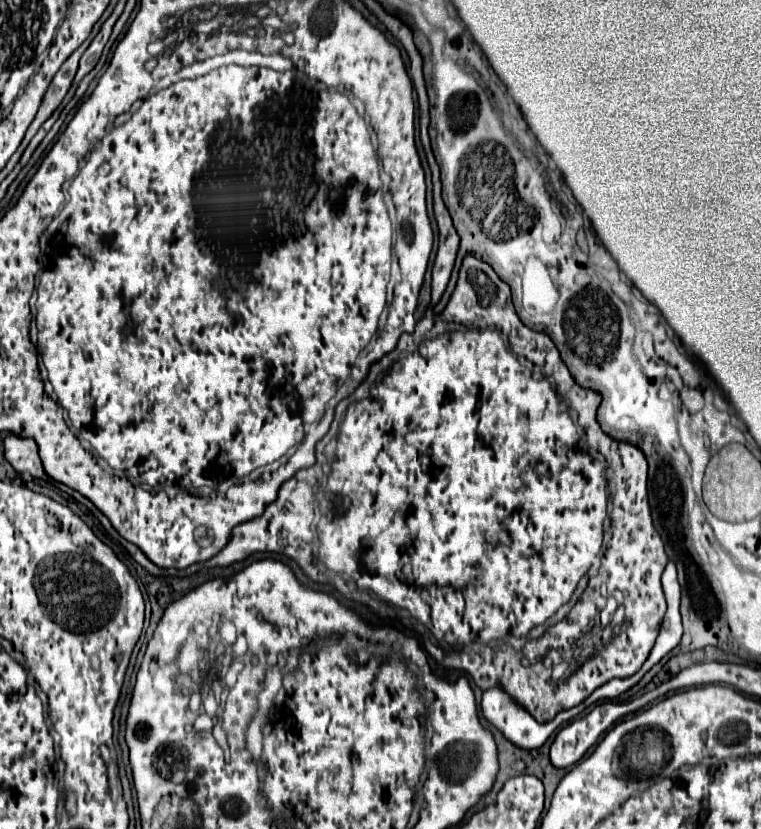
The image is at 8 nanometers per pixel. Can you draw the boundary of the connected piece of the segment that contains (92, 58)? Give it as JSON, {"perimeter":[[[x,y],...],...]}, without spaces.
{"perimeter":[[[94,38],[94,42],[88,46],[88,50],[84,52],[84,56],[80,60],[80,68],[78,68],[78,74],[74,78],[74,86],[78,86],[80,80],[98,64],[98,58],[100,58],[106,42],[108,42],[108,38]]]}

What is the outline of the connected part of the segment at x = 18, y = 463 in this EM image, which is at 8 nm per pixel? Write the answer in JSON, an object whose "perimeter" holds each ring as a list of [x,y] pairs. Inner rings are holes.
{"perimeter":[[[6,436],[4,440],[6,448],[6,460],[14,466],[18,472],[28,472],[34,478],[40,478],[40,456],[38,446],[32,438],[18,438],[18,436]]]}

